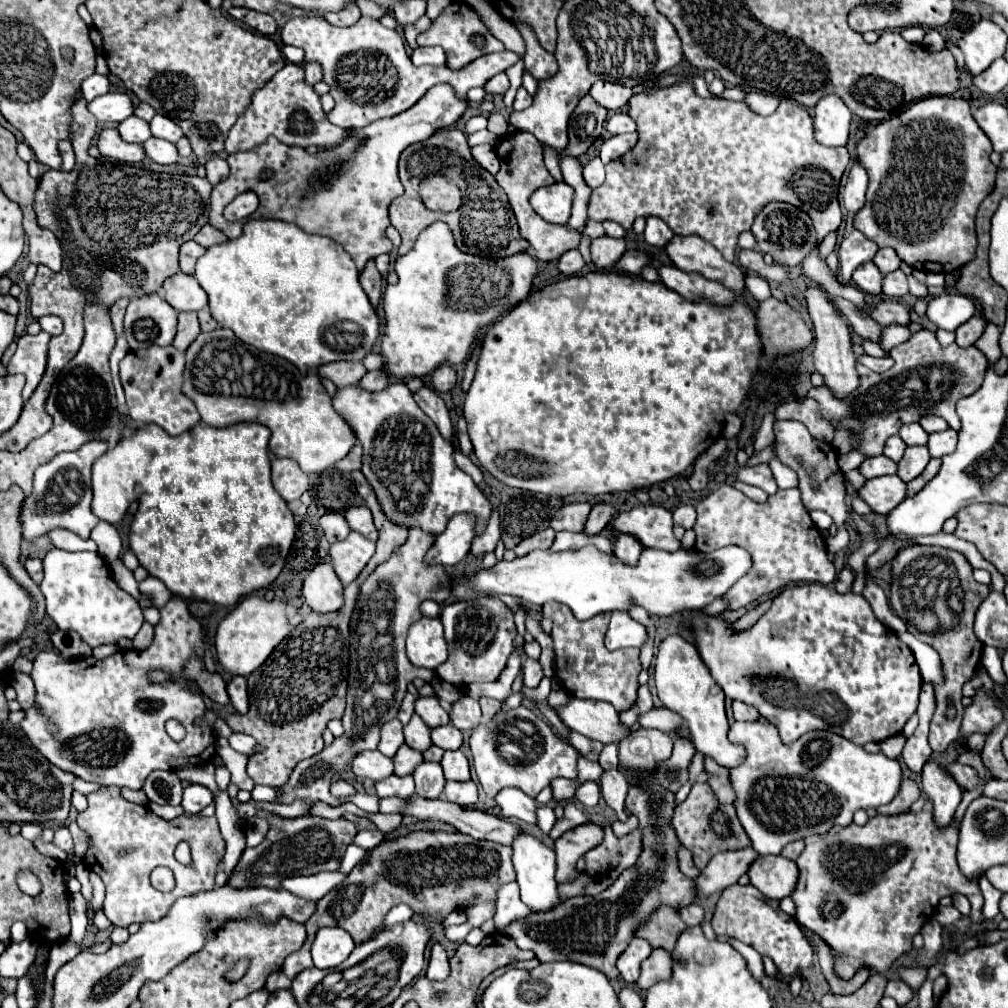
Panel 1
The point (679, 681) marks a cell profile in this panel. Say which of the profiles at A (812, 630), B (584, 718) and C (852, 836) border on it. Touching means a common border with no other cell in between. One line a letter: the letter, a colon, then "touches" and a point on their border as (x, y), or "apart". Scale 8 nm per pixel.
A: touches (710, 671)
B: apart
C: apart

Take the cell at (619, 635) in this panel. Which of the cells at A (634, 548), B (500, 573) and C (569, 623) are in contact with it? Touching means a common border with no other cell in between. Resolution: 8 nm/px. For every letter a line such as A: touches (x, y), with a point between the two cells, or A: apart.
A: apart
B: touches (619, 611)
C: touches (614, 649)

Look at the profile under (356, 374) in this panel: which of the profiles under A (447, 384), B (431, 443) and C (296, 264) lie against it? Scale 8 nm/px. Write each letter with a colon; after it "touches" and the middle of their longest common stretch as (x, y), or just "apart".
A: apart
B: touches (348, 384)
C: touches (339, 360)

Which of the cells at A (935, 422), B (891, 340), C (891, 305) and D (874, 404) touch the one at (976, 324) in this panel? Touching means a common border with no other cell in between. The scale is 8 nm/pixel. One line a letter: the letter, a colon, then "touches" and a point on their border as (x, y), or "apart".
A: apart
B: apart
C: apart
D: touches (963, 346)

